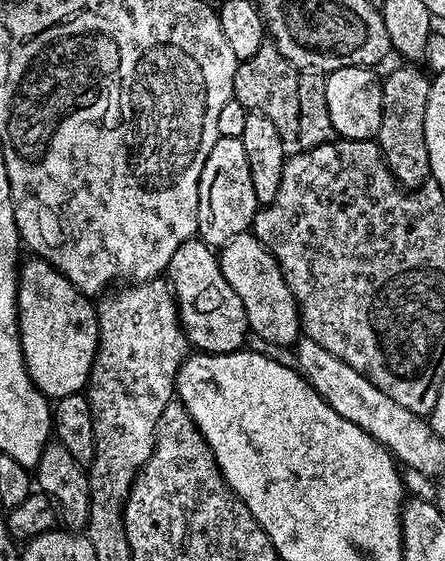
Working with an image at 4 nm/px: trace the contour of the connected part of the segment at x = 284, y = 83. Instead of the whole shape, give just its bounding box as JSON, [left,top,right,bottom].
[233,42,301,146]

